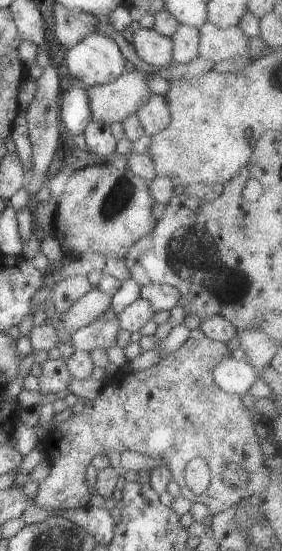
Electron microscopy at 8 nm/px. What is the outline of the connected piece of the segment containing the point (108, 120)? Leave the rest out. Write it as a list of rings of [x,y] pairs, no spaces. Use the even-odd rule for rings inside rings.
[[[129,65],[127,71],[110,84],[91,86],[88,96],[92,121],[111,125],[135,114],[153,95],[147,89],[149,76]]]

